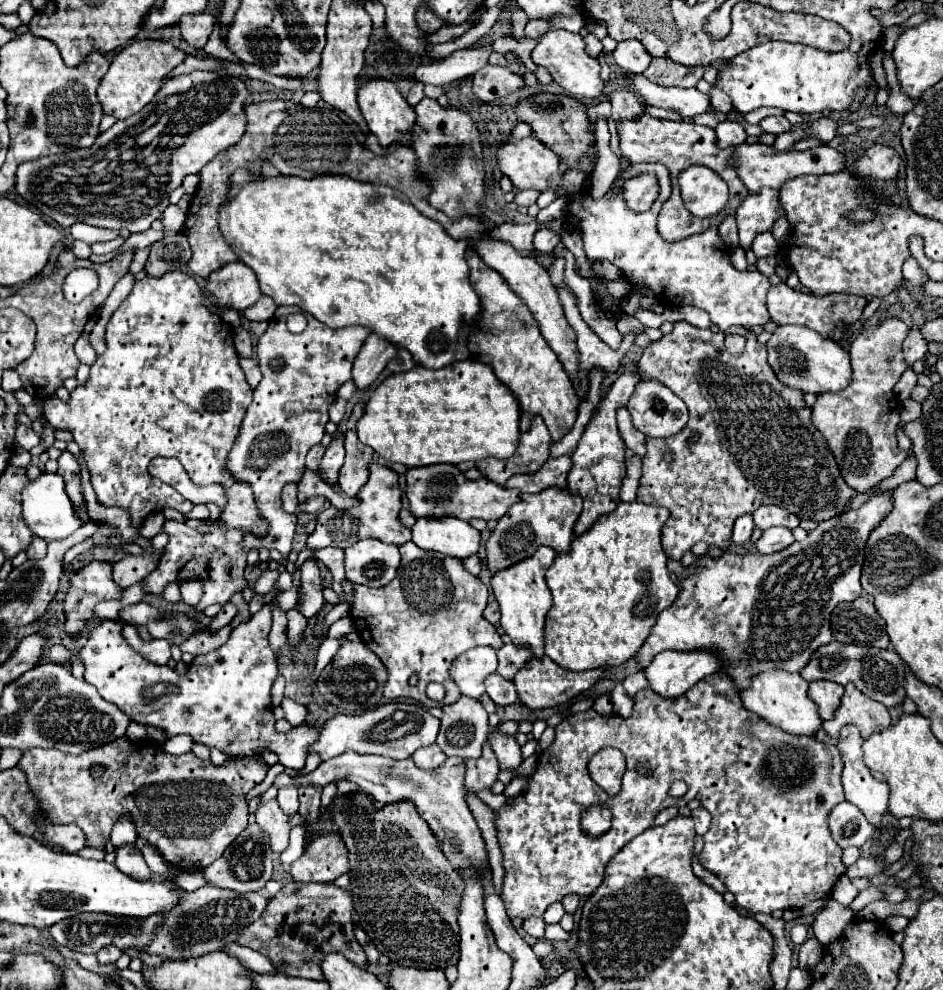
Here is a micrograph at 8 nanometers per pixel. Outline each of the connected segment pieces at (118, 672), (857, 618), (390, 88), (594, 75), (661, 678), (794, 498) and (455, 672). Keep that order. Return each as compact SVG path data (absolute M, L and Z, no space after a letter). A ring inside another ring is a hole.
M264 606L248 622L234 628L220 650L200 656L200 664L192 662L186 676L138 656L122 638L122 624L112 620L104 620L90 630L78 656L86 668L84 678L88 683L95 686L104 700L114 702L130 716L130 720L164 728L168 738L190 734L194 742L218 748L230 756L252 756L266 748L276 752L280 764L286 768L302 770L308 746L318 738L318 732L310 724L296 726L286 734L274 732L270 688L278 676L278 662L268 642L270 628L272 612Z
M862 594L852 602L840 602L830 616L830 624L834 640L838 642L876 648L890 646L886 624L880 616L876 616L874 598L870 594Z
M362 78L362 84L358 88L358 104L362 110L362 116L366 120L368 130L378 138L382 146L390 146L402 138L404 132L410 132L414 124L414 110L412 106L402 98L396 84L386 78Z
M550 28L546 30L536 48L532 50L532 60L538 66L544 66L552 78L564 88L568 90L572 96L576 98L602 98L602 78L600 78L600 64L598 60L590 58L584 52L584 40L580 34L572 34L568 30L562 28Z
M666 650L660 652L644 672L654 692L666 698L676 698L698 680L718 672L722 666L724 658L714 650Z
M674 322L672 334L650 342L638 362L638 374L642 378L660 380L676 396L680 396L690 410L690 420L682 432L666 440L646 438L646 458L636 494L638 502L666 506L670 510L670 518L662 528L662 548L668 558L678 562L686 552L692 552L692 546L698 542L726 550L730 546L734 520L738 516L752 514L762 504L776 504L800 518L822 522L842 514L848 500L854 496L854 490L842 480L824 436L812 424L812 410L804 404L804 394L786 388L774 376L766 362L766 346L756 342L754 332L742 326L732 326L728 328L728 334L746 336L744 354L730 356L724 348L722 332L714 334L688 322ZM692 434L698 434L698 442L694 446L686 446L686 438ZM666 448L674 454L672 464L662 460L662 450Z
M478 646L470 652L464 652L460 660L454 660L450 676L454 676L454 682L466 696L480 700L480 696L484 694L484 680L486 676L496 672L496 666L496 650L490 646Z

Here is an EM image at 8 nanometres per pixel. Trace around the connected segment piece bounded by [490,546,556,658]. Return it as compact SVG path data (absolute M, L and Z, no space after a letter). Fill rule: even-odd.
M542 546L542 548L538 548L538 552L532 558L520 560L520 562L516 562L504 570L498 570L490 580L496 602L500 604L500 614L502 614L500 626L512 638L512 642L530 646L532 654L536 658L544 656L544 618L552 606L552 594L546 586L544 574L552 566L554 556L556 556L556 552L552 548ZM540 558L548 560L548 562L542 562Z

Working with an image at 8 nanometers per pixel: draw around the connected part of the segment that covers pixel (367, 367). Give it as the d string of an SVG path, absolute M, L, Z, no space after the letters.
M372 332L366 338L362 350L358 352L358 356L354 360L352 380L354 380L356 388L366 390L378 378L378 374L384 370L388 360L394 358L396 354L398 354L396 344L382 340L376 332Z

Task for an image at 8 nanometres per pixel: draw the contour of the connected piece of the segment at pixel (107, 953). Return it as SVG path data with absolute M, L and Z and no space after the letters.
M110 946L110 948L102 948L96 956L98 956L98 964L116 964L116 960L122 956L122 950Z

